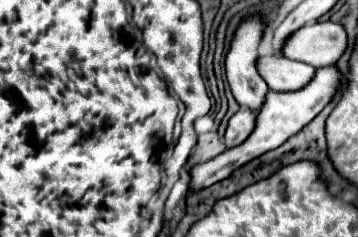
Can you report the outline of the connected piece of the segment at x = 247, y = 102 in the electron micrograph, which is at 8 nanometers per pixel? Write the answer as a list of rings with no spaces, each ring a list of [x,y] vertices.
[[[252,16],[252,18],[246,18],[236,34],[234,34],[234,40],[232,40],[232,46],[230,46],[230,52],[226,56],[226,78],[228,78],[228,84],[230,84],[230,92],[232,96],[236,98],[236,102],[242,106],[242,108],[248,108],[252,110],[254,114],[260,112],[262,104],[264,104],[264,96],[268,92],[268,86],[266,82],[258,76],[258,70],[254,68],[254,60],[258,58],[258,44],[264,36],[264,24],[262,24],[262,18],[260,16]]]

